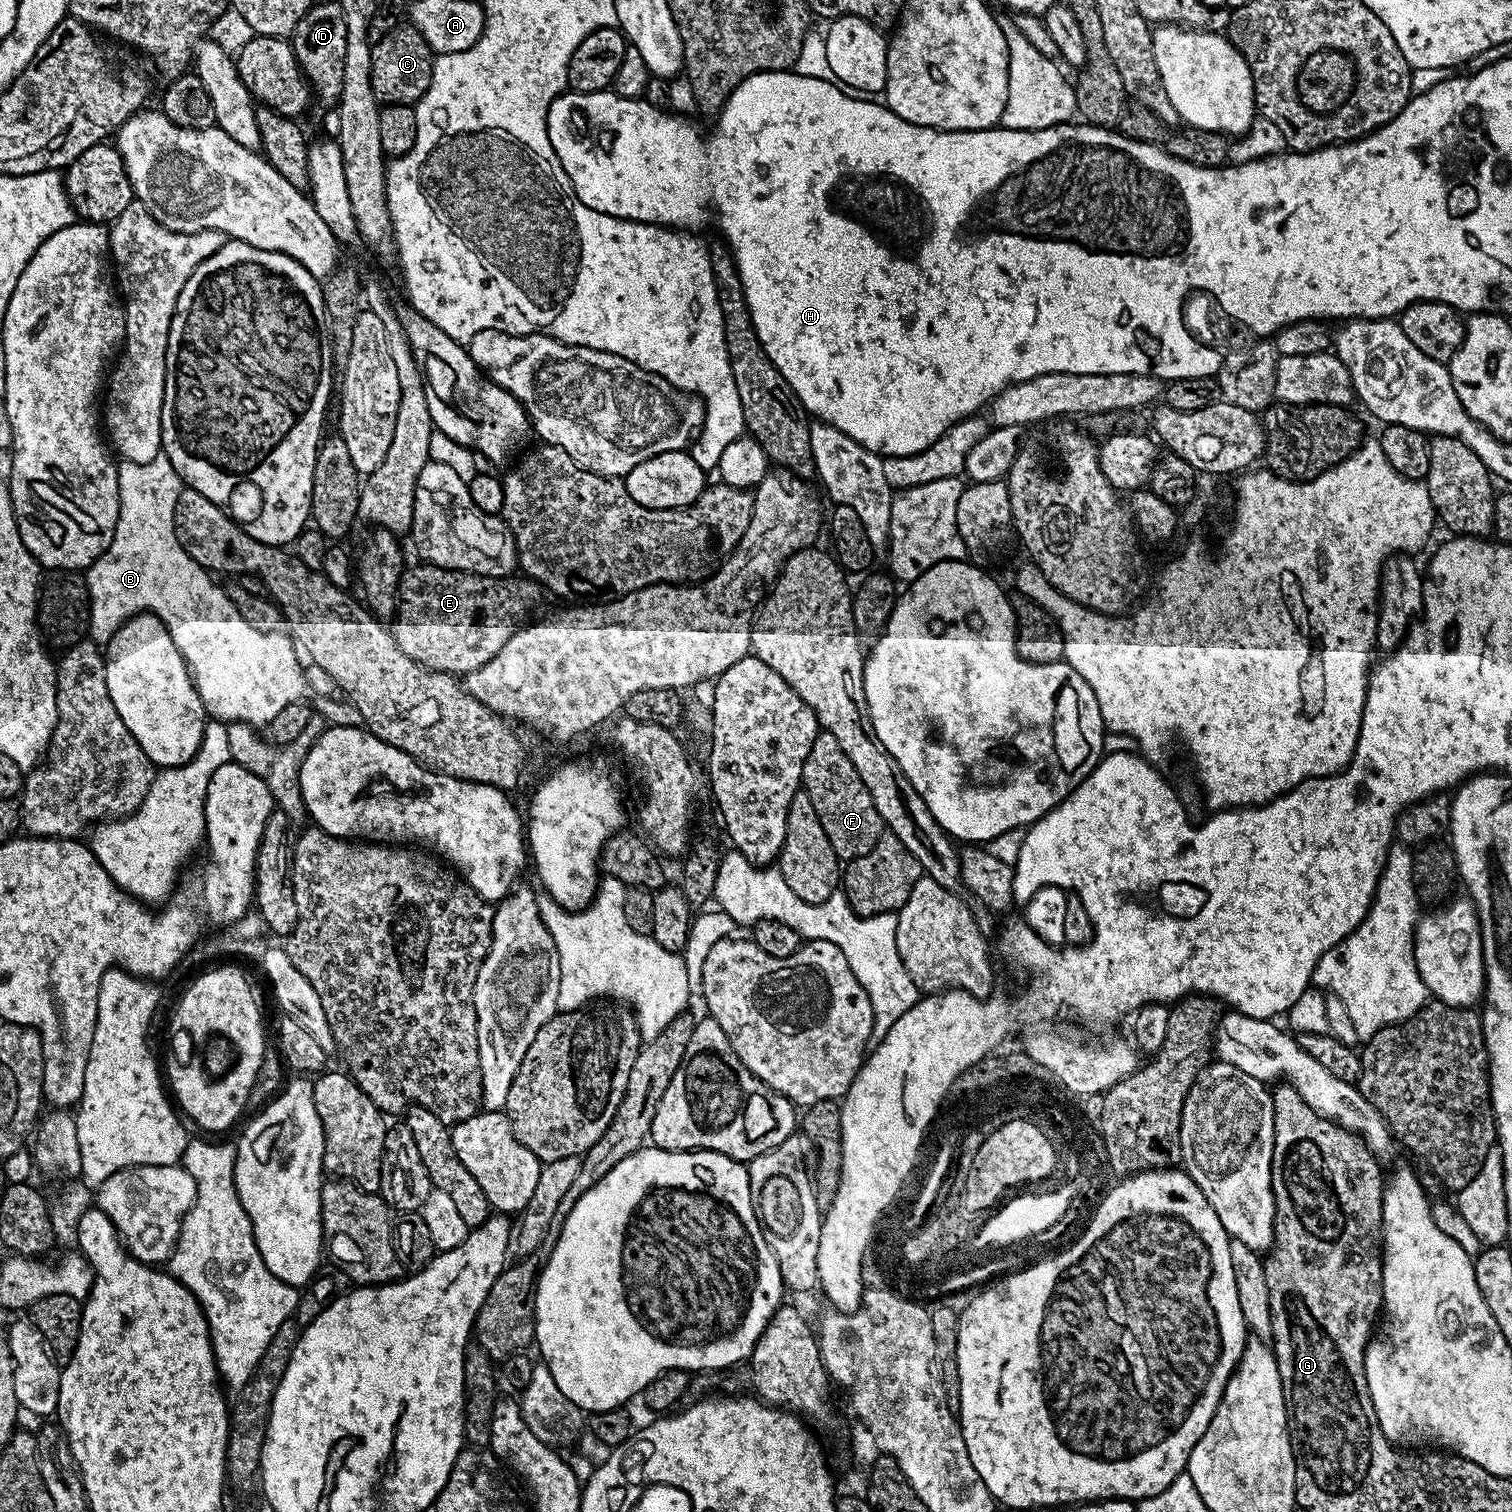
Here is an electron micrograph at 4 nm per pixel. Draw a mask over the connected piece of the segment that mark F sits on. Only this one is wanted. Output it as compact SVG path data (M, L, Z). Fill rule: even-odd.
M821 731L810 746L810 754L802 770L802 791L814 802L814 810L818 810L818 822L822 822L822 830L826 830L826 838L830 838L830 846L834 846L834 854L842 862L862 858L862 854L870 854L878 842L878 838L886 831L882 818L878 814L878 806L874 806L874 798L870 798L870 790L866 790L866 782L858 778L858 770L854 770L854 762L846 758L846 750L838 746L838 738L834 734Z

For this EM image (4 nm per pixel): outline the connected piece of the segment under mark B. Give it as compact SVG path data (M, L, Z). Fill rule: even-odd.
M155 456L145 464L121 463L116 469L118 474L118 494L120 495L120 513L114 530L114 538L107 550L101 554L92 567L87 569L88 582L88 636L93 644L106 646L112 635L123 626L130 616L150 612L164 624L178 648L192 680L196 683L198 694L204 703L204 711L211 719L204 725L204 737L200 749L186 763L178 768L162 768L157 771L142 806L123 820L101 822L91 829L90 847L98 862L110 874L117 888L135 896L148 906L156 906L167 901L177 887L176 875L180 867L187 862L188 856L201 851L206 840L206 821L204 804L214 770L229 763L230 738L228 724L251 724L263 726L286 710L286 706L305 699L304 692L309 691L308 679L304 677L305 665L300 664L297 645L291 635L283 631L263 632L254 630L234 606L223 587L215 584L213 573L209 572L190 554L176 537L176 503L180 497L182 481L167 456Z

